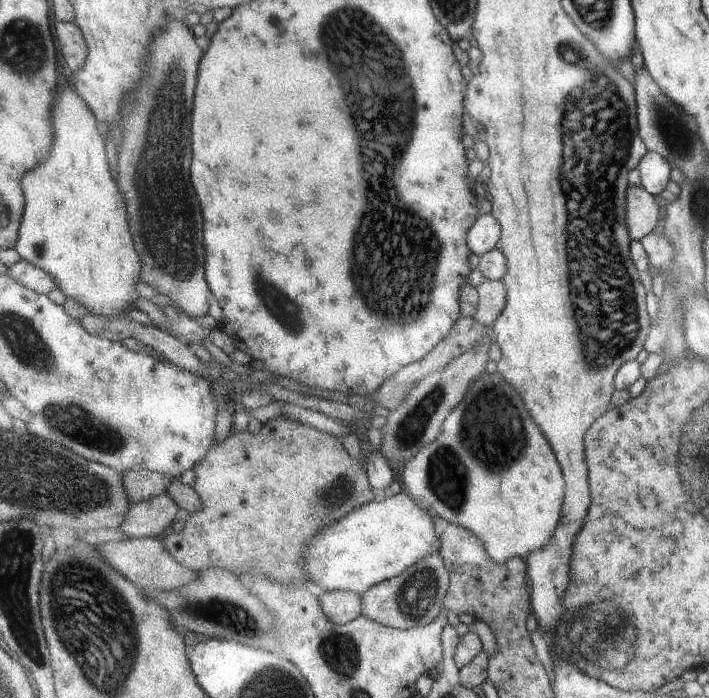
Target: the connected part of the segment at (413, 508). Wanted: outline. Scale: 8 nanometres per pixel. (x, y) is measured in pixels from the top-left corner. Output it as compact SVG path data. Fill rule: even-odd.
M403 492L379 502L375 500L363 504L349 516L345 516L343 520L337 520L335 524L331 524L323 532L319 532L319 536L315 536L315 540L311 542L311 548L309 548L307 572L309 572L314 590L318 593L351 591L363 595L370 588L401 576L427 556L439 554L441 547L442 538L438 521L429 511L418 505L407 492Z

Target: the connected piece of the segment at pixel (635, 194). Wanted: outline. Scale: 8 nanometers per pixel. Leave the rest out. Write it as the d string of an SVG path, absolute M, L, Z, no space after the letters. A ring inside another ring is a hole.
M630 186L627 192L627 228L631 240L641 240L653 233L659 224L657 198L639 186Z

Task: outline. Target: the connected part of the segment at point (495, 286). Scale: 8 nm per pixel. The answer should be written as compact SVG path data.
M485 278L484 283L476 289L480 302L473 317L481 324L494 325L507 306L507 288L503 280Z

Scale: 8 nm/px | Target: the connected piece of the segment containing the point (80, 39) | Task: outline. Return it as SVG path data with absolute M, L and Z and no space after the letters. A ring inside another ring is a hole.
M55 21L57 42L60 52L71 72L81 70L89 56L86 36L83 36L82 28L77 23Z

